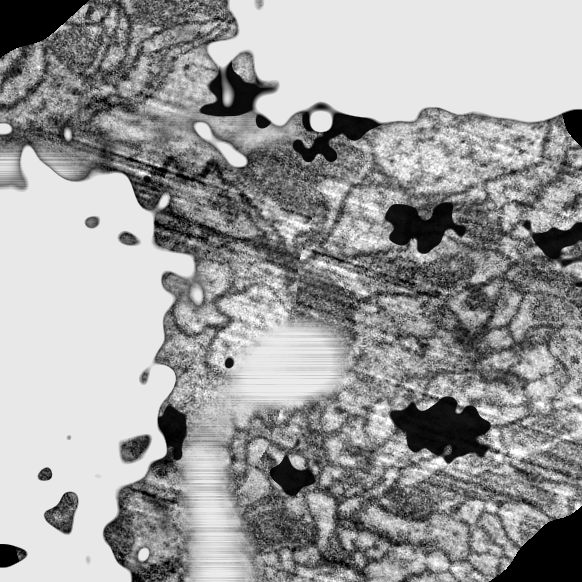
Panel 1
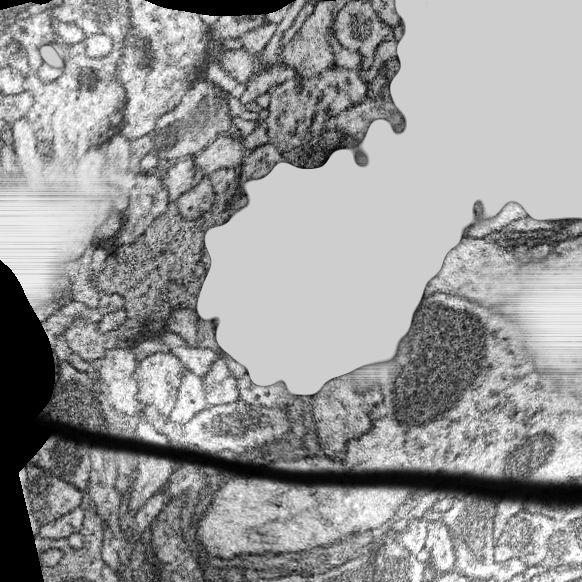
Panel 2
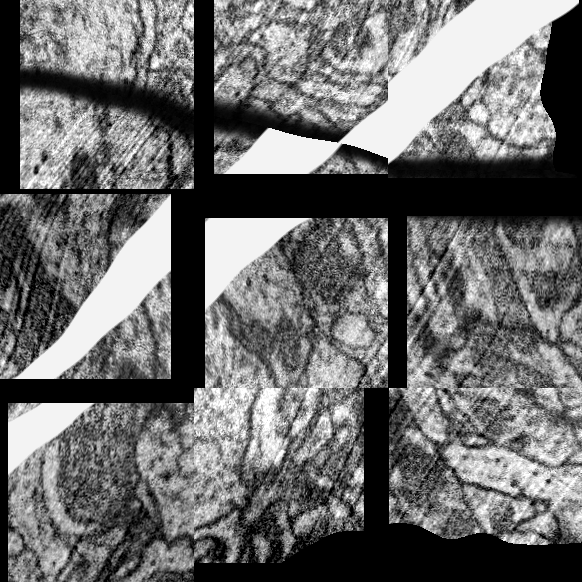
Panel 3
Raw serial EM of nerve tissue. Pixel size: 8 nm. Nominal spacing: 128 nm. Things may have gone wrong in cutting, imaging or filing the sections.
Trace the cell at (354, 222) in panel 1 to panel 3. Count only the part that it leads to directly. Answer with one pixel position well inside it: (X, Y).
(333, 381)

